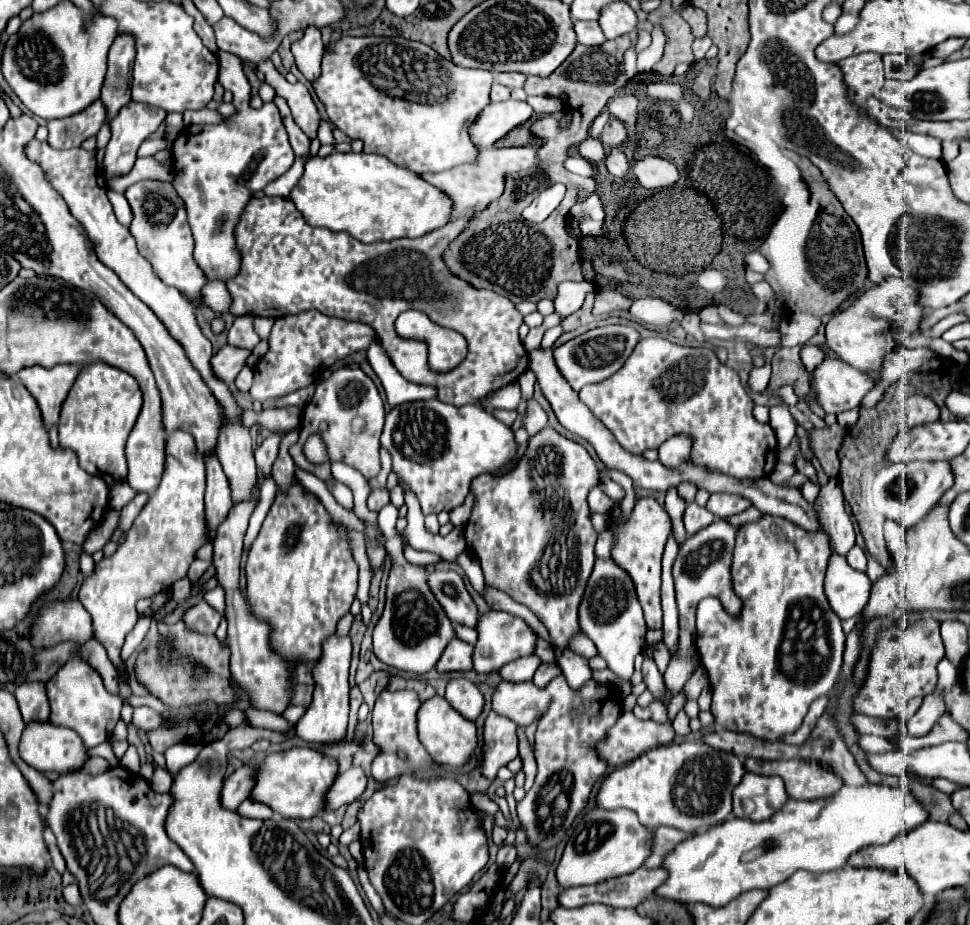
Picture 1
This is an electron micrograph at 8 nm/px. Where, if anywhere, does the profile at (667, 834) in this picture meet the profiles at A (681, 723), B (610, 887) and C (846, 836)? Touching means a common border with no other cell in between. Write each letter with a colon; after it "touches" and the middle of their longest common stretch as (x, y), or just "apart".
A: apart
B: touches (652, 868)
C: touches (676, 847)

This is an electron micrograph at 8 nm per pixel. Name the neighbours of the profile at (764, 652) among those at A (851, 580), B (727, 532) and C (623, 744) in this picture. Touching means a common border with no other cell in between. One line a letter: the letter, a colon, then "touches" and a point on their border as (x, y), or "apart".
A: touches (825, 592)
B: touches (718, 597)
C: apart

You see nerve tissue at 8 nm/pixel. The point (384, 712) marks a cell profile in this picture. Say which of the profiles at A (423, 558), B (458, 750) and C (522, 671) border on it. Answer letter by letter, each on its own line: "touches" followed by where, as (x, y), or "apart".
A: apart
B: touches (419, 738)
C: apart

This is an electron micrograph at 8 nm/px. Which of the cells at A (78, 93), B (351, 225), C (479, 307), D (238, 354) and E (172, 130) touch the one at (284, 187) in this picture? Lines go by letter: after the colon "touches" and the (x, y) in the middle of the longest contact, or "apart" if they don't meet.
A: apart
B: touches (299, 178)
C: touches (277, 196)
D: apart
E: apart

